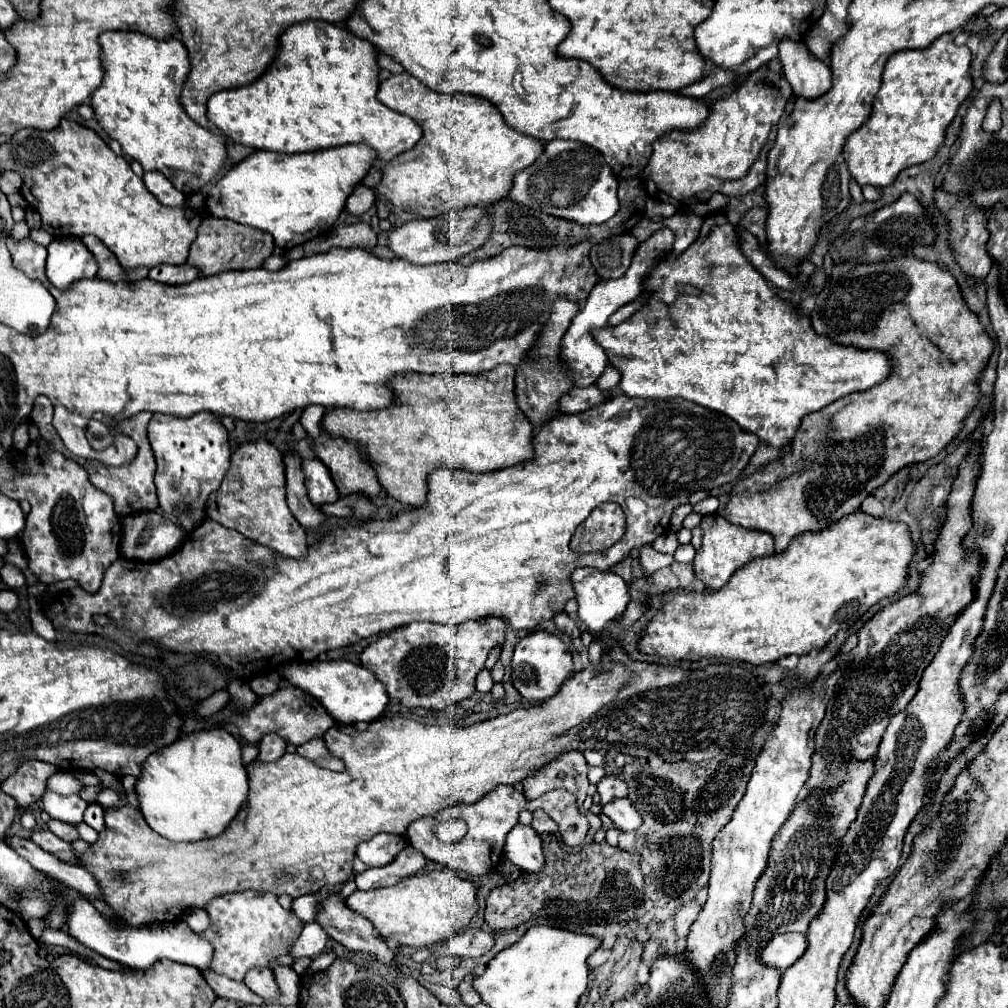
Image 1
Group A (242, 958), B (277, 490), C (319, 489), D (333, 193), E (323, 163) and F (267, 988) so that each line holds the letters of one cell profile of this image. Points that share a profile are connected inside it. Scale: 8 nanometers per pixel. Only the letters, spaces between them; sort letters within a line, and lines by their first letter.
A
B
C
D E
F

